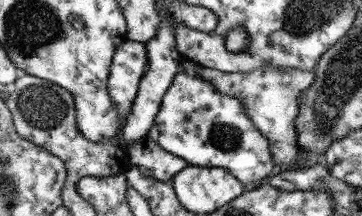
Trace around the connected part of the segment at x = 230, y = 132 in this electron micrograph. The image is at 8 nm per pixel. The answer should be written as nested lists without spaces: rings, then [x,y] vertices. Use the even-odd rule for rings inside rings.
[[[177,72],[170,88],[164,94],[159,112],[153,125],[146,134],[162,150],[183,158],[188,165],[199,167],[218,167],[227,170],[240,182],[256,182],[268,178],[278,168],[273,162],[269,151],[268,139],[253,125],[253,122],[244,114],[245,106],[236,97],[216,92],[209,82],[195,77],[192,74]]]

